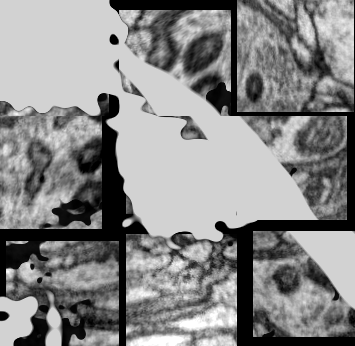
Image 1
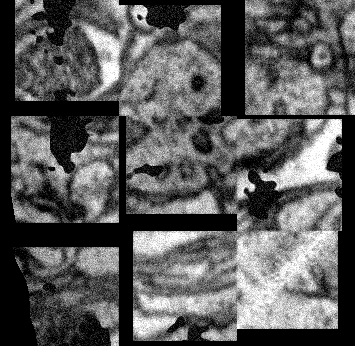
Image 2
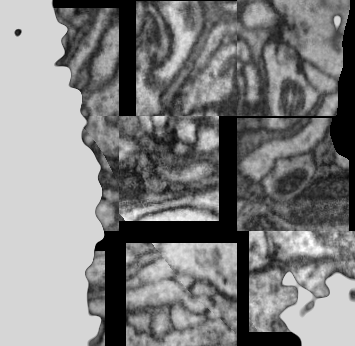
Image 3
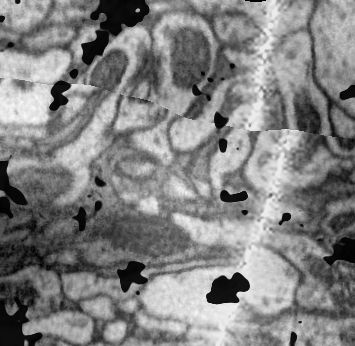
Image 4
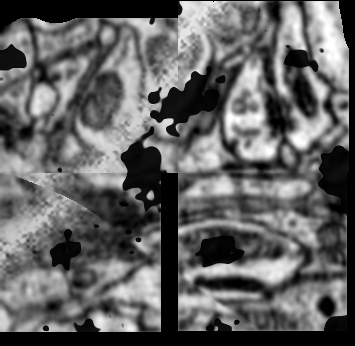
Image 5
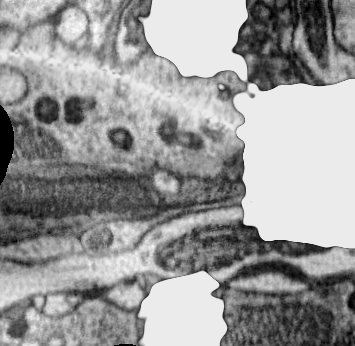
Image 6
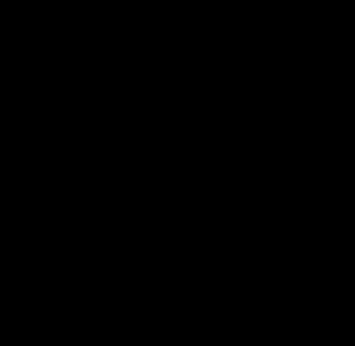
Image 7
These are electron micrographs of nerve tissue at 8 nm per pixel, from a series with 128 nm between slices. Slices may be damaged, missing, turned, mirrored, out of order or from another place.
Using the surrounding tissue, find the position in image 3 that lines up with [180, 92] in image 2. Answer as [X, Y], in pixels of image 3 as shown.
[145, 51]

